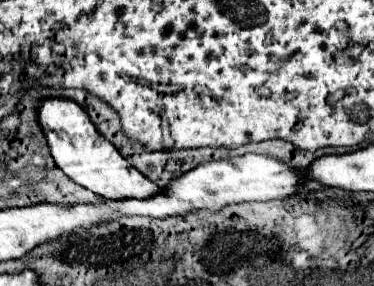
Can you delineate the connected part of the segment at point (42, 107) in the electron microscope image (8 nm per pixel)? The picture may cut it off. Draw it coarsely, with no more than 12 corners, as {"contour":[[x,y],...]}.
{"contour":[[38,100],[56,166],[112,200],[160,192],[80,104]]}

